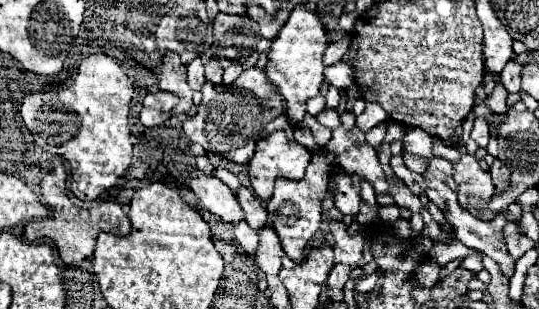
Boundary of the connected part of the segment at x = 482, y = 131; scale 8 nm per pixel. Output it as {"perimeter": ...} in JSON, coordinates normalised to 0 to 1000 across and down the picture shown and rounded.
{"perimeter":[[[885,382],[885,388],[881,388],[881,408],[878,408],[878,421],[874,421],[874,447],[878,447],[892,479],[904,472],[904,460],[907,460],[907,401],[904,401],[900,382]]]}

